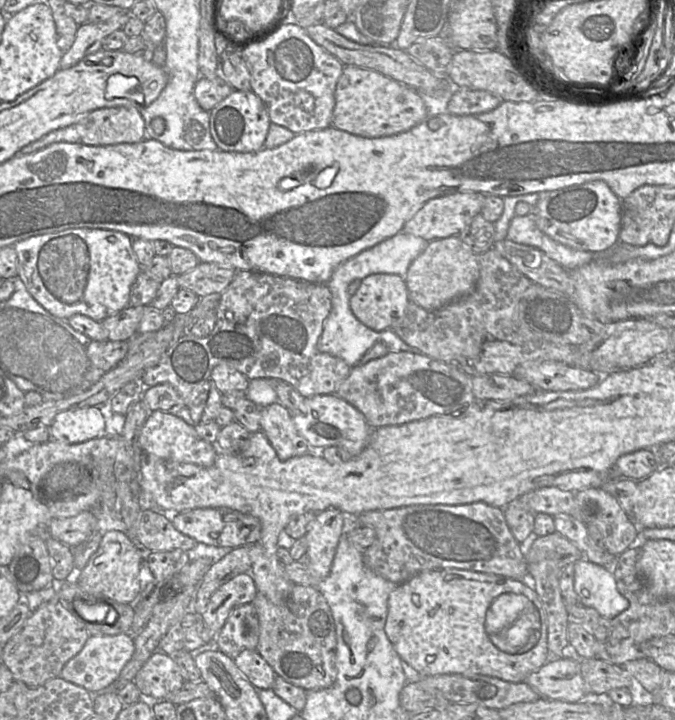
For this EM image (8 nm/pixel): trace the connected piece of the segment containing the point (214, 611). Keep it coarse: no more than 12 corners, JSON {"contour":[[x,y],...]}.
{"contour":[[248,573],[222,584],[202,613],[213,643],[235,607],[258,590]]}

